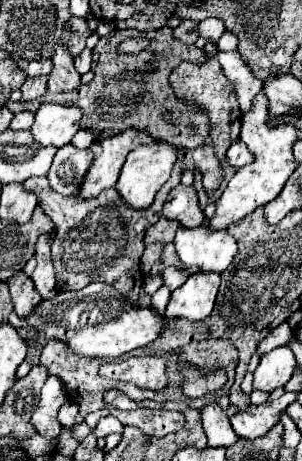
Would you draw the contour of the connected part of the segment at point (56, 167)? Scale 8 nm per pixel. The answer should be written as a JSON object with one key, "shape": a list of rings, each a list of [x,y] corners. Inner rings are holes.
{"shape":[[[74,145],[60,147],[48,171],[50,187],[62,197],[76,197],[92,161],[94,155],[90,149],[76,149]]]}

